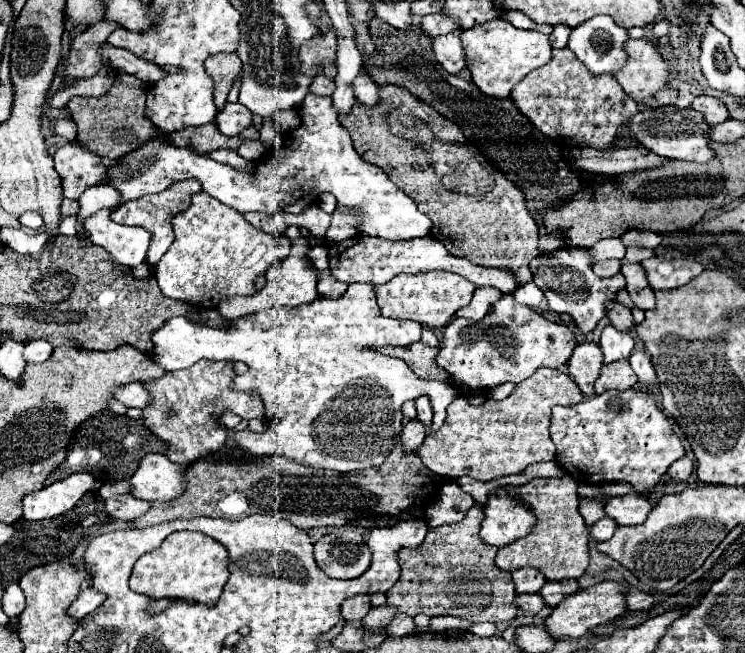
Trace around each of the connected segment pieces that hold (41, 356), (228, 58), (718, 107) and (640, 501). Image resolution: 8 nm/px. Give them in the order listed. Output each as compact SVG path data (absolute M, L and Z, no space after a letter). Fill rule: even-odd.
M33 340L25 344L25 360L33 364L45 362L53 354L53 346L47 340Z
M215 54L205 62L205 72L215 82L215 104L225 104L231 84L241 74L241 60L233 54Z
M711 96L695 98L691 108L701 112L705 116L705 122L709 122L709 124L719 124L719 122L725 122L729 118L727 108L717 98L711 98Z
M629 492L625 496L609 498L605 506L605 514L621 526L635 526L645 522L651 508L653 504L645 496L641 496L639 492Z

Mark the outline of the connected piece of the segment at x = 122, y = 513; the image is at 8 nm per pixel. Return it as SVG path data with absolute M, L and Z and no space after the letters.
M123 494L123 496L113 496L105 502L105 510L117 518L117 520L125 520L131 522L135 518L139 518L141 514L145 514L151 508L151 502L145 500L137 500L131 494Z

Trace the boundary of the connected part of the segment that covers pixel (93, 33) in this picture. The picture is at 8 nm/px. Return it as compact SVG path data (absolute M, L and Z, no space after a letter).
M101 20L99 24L77 34L71 42L67 60L57 66L57 74L71 80L83 80L83 78L95 76L103 66L99 48L115 28L117 24Z

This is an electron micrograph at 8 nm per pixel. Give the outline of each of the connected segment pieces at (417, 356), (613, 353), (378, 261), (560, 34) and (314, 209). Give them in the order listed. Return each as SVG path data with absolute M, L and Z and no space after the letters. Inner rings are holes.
M413 342L409 346L403 348L377 348L379 352L385 352L389 356L397 356L401 360L405 360L409 364L409 368L423 380L441 380L441 382L449 382L449 376L437 368L435 364L435 356L437 356L437 348L431 348L423 342Z
M607 326L601 334L601 350L605 356L605 364L621 358L629 358L633 346L635 346L633 332L621 332L615 330L613 326Z
M355 236L345 242L329 246L329 270L339 282L345 282L345 284L369 282L369 284L381 286L381 284L387 284L397 274L451 270L475 282L477 286L493 286L501 290L503 294L511 294L517 288L517 282L511 276L511 272L503 272L501 268L479 268L465 258L455 258L447 252L447 248L439 240L433 240L431 236L415 238L407 242L391 242L391 240L381 240L381 238L371 238L371 236Z
M559 24L553 28L553 32L549 34L549 44L553 48L565 48L567 46L567 40L569 40L569 34L571 34L571 28Z
M311 204L301 214L283 214L283 216L285 216L287 224L295 224L295 226L299 226L303 230L309 230L309 234L315 240L323 242L325 230L327 230L327 214L317 204Z

